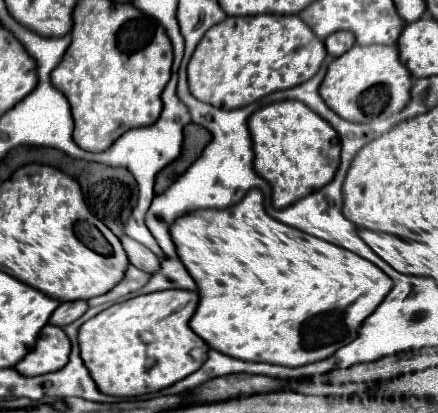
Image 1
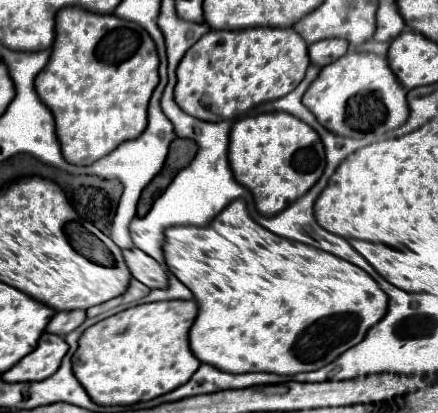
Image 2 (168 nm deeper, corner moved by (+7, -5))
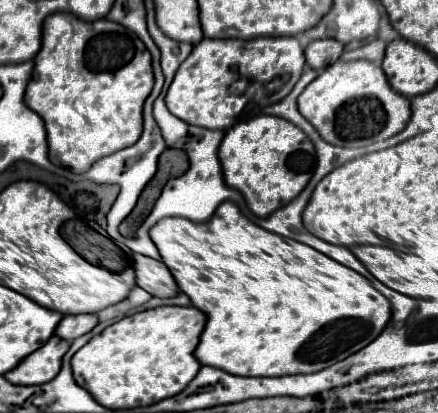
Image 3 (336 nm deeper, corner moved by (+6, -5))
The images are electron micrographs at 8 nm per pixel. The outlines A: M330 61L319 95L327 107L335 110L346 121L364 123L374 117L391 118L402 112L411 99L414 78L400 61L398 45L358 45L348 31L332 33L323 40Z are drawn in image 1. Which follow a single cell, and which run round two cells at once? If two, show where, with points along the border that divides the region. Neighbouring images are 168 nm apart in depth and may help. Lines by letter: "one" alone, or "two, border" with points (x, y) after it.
A: two, border (355, 37), (353, 44), (345, 52), (330, 59)

